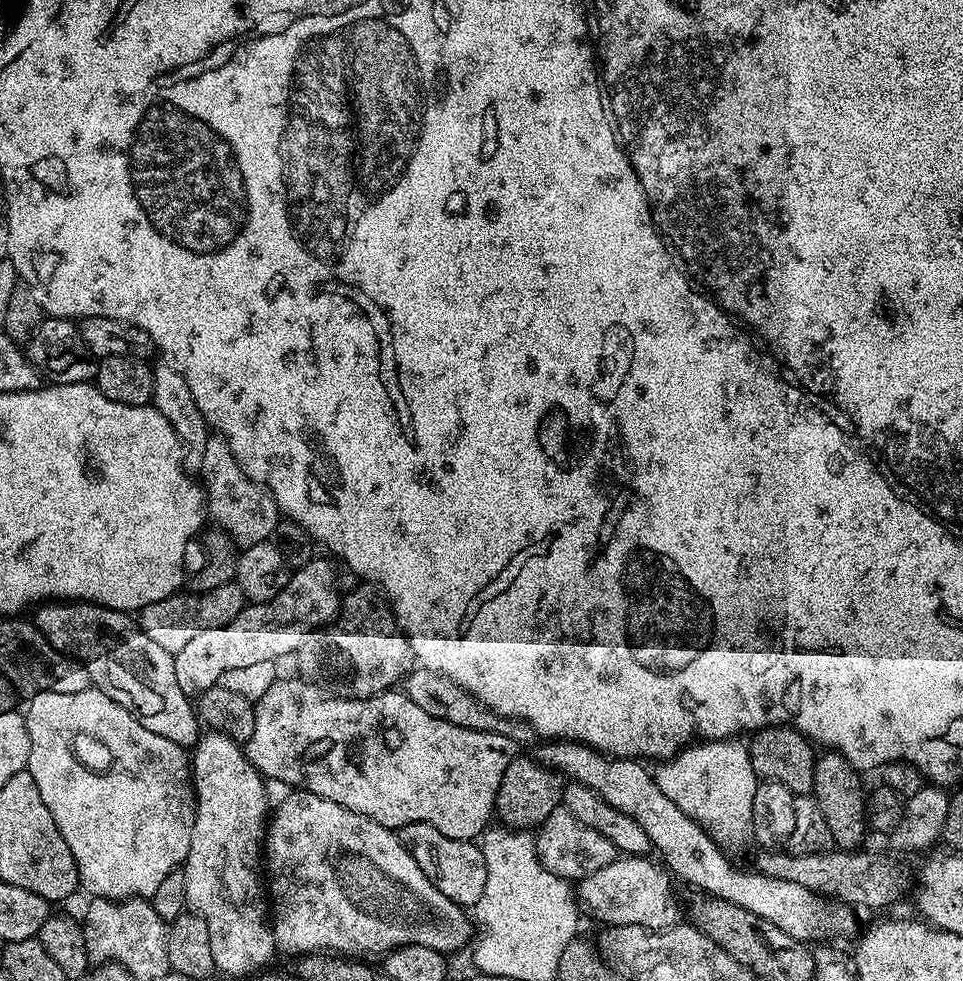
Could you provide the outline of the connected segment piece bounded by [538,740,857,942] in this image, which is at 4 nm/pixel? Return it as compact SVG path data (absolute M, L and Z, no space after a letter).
M556 740L545 744L548 745L538 753L540 763L547 768L555 768L569 781L594 790L594 794L610 802L614 810L630 814L630 818L634 818L634 822L646 830L646 838L650 838L655 851L664 855L663 867L678 880L685 880L709 896L734 902L734 906L742 906L742 910L750 910L750 914L774 922L778 930L786 930L786 934L795 940L813 942L812 940L824 940L827 936L857 931L851 907L839 902L824 904L825 899L821 895L806 890L806 886L798 886L798 882L770 878L755 870L748 874L732 868L731 862L724 857L725 849L709 838L708 831L701 824L678 810L678 806L674 806L674 802L670 802L670 798L658 790L655 775L649 769L647 772L640 760L609 758L587 744L571 740Z

